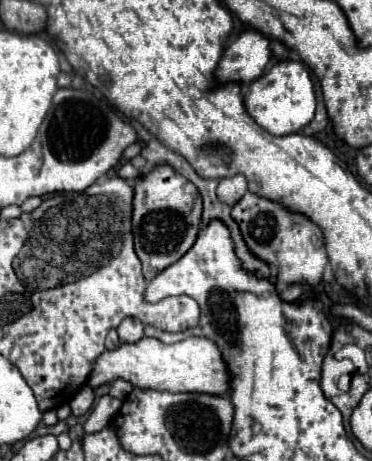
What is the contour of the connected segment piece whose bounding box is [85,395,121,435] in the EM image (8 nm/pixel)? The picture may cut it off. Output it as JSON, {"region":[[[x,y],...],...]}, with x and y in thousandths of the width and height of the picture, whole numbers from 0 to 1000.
{"region":[[[277,857],[266,866],[266,874],[255,879],[255,887],[245,892],[234,918],[228,918],[228,939],[261,939],[272,931],[282,931],[288,922],[298,922],[298,913],[309,909],[315,892],[325,887],[325,870],[298,861],[298,857]]]}

